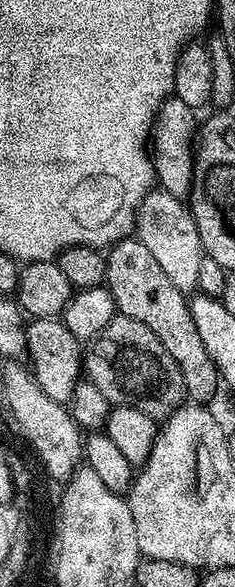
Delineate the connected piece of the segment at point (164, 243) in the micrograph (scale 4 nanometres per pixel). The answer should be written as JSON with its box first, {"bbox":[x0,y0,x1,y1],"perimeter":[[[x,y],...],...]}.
{"bbox":[135,188,205,296],"perimeter":[[[159,188],[149,190],[136,209],[135,237],[146,244],[146,249],[154,255],[154,261],[162,267],[162,272],[174,283],[174,288],[185,296],[191,295],[198,286],[198,271],[205,256],[202,236],[198,236],[198,224],[183,201],[170,192]]]}

